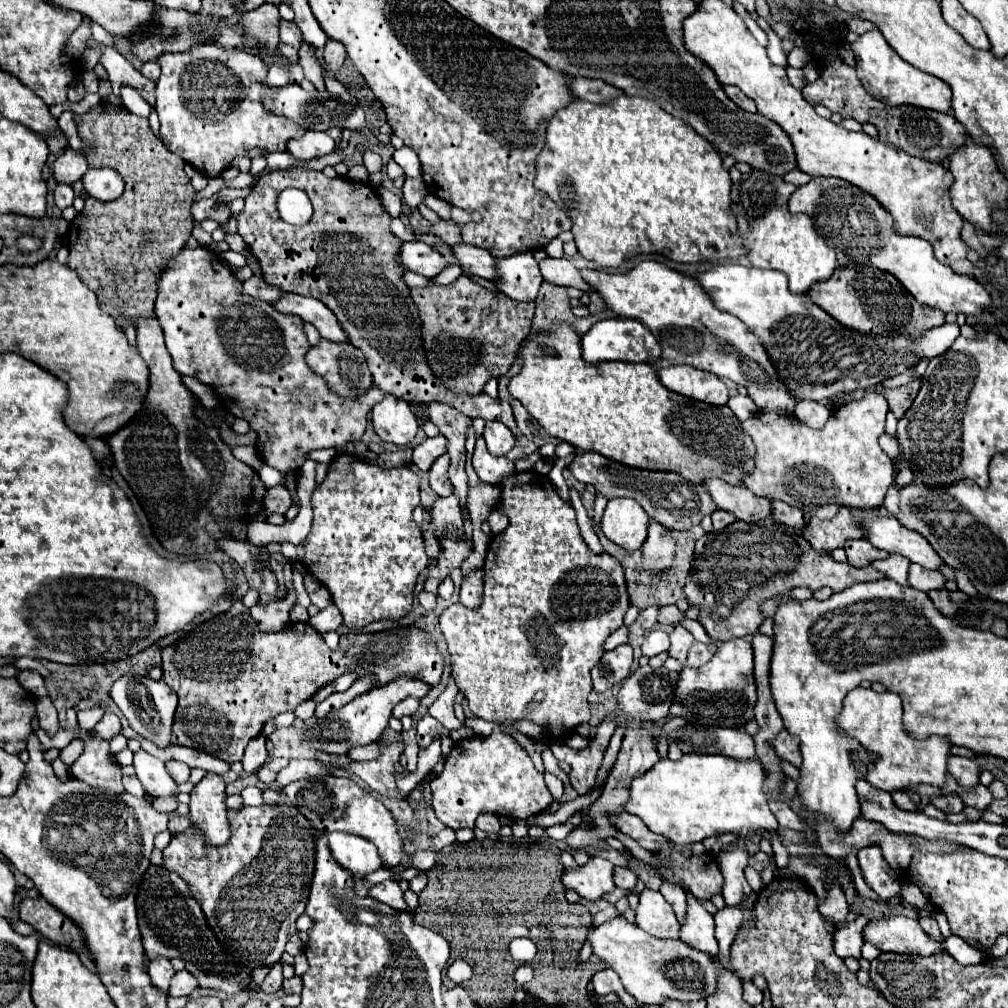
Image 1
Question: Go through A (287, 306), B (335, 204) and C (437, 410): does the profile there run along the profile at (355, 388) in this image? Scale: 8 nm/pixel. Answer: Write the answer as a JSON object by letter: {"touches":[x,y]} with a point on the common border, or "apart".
{"A":{"touches":[333,340]},"B":{"touches":[364,358]},"C":"apart"}

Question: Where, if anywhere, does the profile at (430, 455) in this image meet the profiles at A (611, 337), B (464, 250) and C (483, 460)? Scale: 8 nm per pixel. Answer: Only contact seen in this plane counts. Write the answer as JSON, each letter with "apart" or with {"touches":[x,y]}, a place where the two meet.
{"A":"apart","B":"apart","C":"apart"}

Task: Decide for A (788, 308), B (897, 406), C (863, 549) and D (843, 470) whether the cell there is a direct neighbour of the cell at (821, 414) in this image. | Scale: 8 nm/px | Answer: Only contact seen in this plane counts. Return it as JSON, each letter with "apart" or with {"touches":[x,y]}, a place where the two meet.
{"A":{"touches":[813,401]},"B":"apart","C":"apart","D":{"touches":[811,426]}}

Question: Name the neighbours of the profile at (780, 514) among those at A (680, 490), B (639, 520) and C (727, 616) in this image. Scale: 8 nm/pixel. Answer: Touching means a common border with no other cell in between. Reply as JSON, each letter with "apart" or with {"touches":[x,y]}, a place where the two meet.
{"A":"apart","B":"apart","C":{"touches":[784,523]}}

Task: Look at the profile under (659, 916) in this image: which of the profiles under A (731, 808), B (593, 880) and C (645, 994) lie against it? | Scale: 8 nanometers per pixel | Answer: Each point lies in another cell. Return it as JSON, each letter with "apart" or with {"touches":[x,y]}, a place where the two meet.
{"A":"apart","B":"apart","C":{"touches":[653,934]}}

